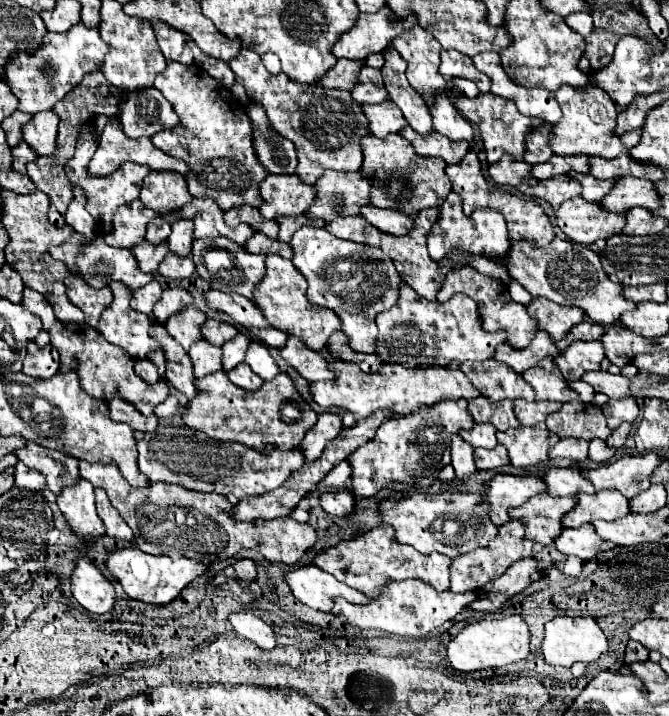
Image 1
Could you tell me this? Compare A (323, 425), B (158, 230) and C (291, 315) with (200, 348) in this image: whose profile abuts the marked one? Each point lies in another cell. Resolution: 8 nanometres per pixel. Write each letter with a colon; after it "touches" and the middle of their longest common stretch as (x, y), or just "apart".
A: apart
B: apart
C: apart

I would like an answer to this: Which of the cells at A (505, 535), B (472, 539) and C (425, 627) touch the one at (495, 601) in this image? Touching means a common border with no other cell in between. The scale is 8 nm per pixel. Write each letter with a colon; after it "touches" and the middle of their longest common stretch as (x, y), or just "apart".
A: touches (504, 572)
B: apart
C: touches (475, 599)

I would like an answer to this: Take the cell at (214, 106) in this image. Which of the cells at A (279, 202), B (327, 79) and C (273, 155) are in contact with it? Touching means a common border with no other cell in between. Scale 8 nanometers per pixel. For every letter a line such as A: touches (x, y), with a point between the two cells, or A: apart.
A: touches (259, 193)
B: apart
C: touches (252, 142)

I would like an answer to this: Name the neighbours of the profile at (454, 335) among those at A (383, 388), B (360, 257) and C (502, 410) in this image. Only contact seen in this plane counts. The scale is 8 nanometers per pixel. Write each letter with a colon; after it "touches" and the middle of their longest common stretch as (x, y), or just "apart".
A: touches (416, 366)
B: touches (382, 312)
C: apart

